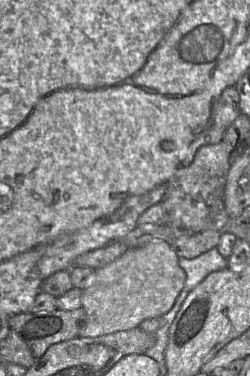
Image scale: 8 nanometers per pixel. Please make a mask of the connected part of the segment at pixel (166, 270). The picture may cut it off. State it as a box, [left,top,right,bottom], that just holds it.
[79,241,186,337]

